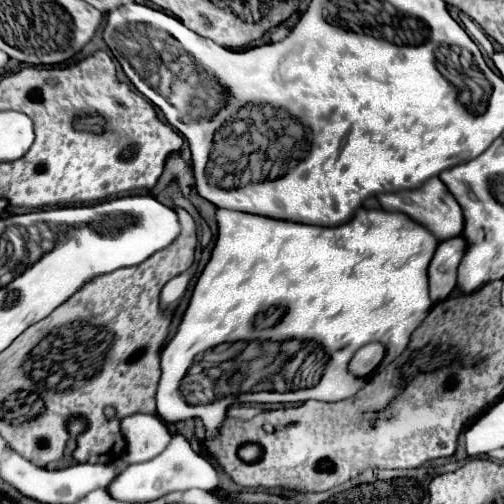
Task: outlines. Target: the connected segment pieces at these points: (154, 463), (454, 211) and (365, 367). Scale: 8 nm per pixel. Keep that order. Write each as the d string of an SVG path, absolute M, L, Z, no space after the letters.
M171 434L169 448L155 456L149 462L131 464L127 466L109 486L107 492L121 502L151 502L157 500L173 490L187 490L187 488L201 488L201 490L215 490L219 488L219 472L209 464L207 458L193 452L189 442L179 434Z
M439 178L427 180L421 188L417 190L401 190L401 192L391 192L391 194L379 194L377 196L379 204L387 212L403 212L423 228L427 228L437 240L449 240L453 236L459 236L463 232L463 214L461 206L453 198L453 194L447 190L447 186Z
M367 344L361 350L357 350L357 354L349 364L349 370L359 378L369 376L383 360L383 354L385 354L385 348L381 344Z

